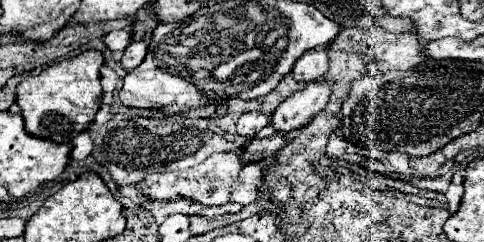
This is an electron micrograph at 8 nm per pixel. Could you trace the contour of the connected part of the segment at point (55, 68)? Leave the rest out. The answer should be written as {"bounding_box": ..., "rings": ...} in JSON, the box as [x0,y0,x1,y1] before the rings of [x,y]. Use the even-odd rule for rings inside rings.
{"bounding_box":[16,50,104,144],"rings":[[[86,50],[70,60],[48,66],[38,76],[28,76],[16,88],[16,104],[24,118],[24,128],[30,136],[50,140],[56,144],[72,142],[82,130],[86,130],[102,106],[100,66],[104,58],[96,50]]]}

